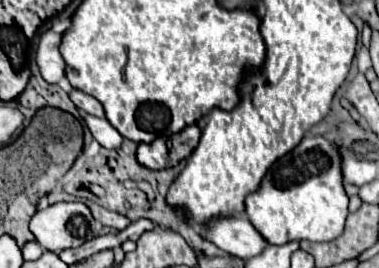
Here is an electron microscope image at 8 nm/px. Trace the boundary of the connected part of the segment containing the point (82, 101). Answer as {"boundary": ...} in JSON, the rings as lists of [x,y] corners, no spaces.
{"boundary":[[[72,90],[72,92],[70,92],[70,98],[72,98],[72,102],[74,102],[78,108],[86,110],[88,114],[100,116],[100,118],[104,116],[104,106],[102,106],[94,96],[84,94],[84,92],[80,92],[80,90]]]}

